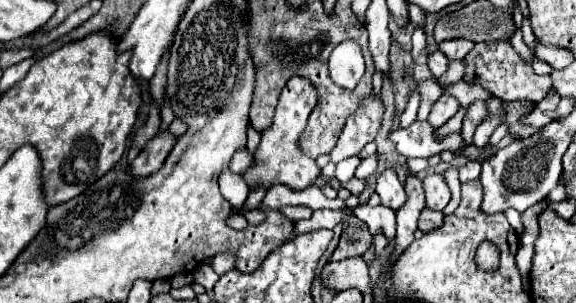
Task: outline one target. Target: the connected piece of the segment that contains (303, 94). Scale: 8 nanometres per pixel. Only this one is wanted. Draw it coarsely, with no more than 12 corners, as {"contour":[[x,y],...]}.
{"contour":[[285,84],[273,126],[261,134],[249,188],[303,190],[321,174],[297,146],[317,90]]}

